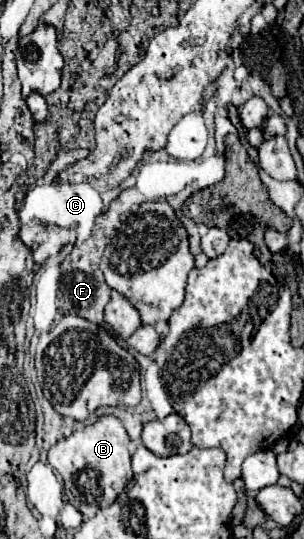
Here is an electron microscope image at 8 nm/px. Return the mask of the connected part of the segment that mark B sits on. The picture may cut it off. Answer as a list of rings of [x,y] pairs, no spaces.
[[[102,415],[98,421],[60,439],[48,451],[48,463],[62,475],[68,501],[84,515],[94,517],[98,509],[112,505],[132,479],[130,467],[130,437],[120,419]]]

